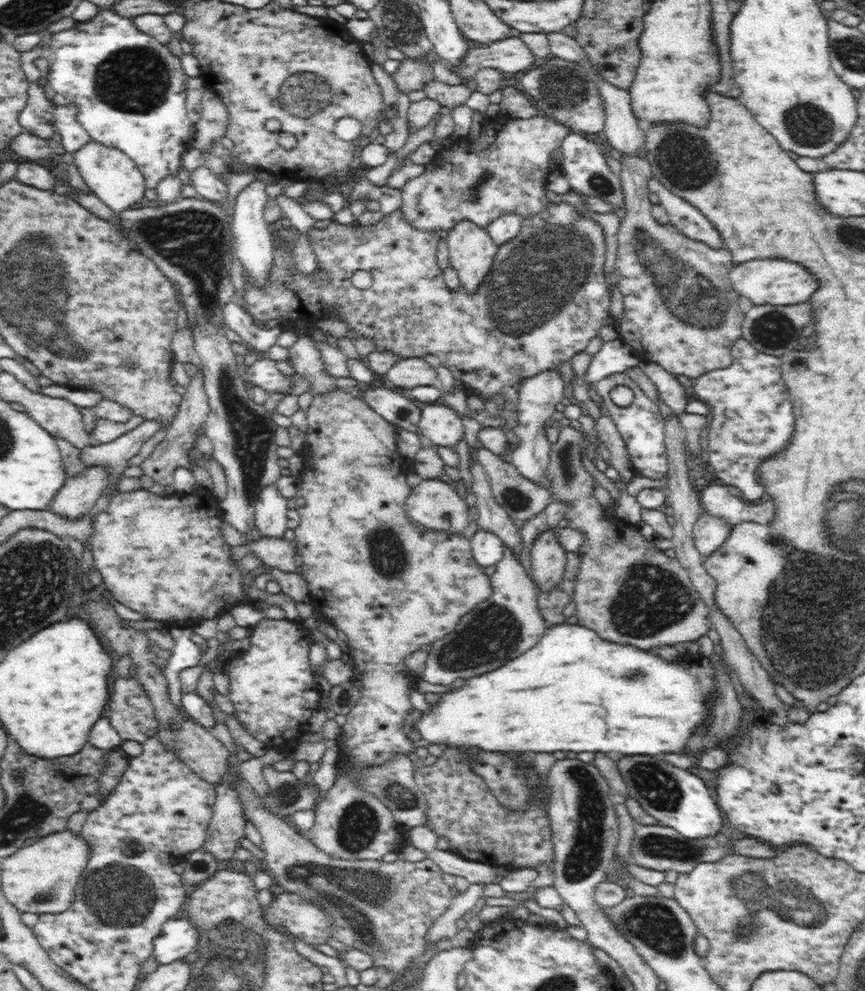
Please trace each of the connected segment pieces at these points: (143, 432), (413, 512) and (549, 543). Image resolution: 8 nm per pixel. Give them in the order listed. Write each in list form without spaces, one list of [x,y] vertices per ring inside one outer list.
[[[144,419],[136,428],[108,443],[92,443],[81,449],[81,461],[86,465],[106,467],[109,487],[126,468],[128,460],[140,452],[140,447],[148,438],[152,438],[158,430],[164,429],[160,421]]]
[[[446,478],[423,479],[414,487],[404,504],[406,515],[412,523],[420,525],[426,529],[434,531],[448,531],[450,533],[460,533],[468,528],[468,508],[460,495],[458,495],[454,485]]]
[[[546,529],[533,541],[530,551],[532,578],[542,592],[558,590],[568,566],[564,551],[554,529]]]

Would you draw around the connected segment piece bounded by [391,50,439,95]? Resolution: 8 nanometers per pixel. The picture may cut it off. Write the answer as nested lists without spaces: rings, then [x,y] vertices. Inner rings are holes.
[[[430,50],[424,58],[400,61],[399,68],[391,74],[398,92],[408,95],[412,91],[423,90],[427,85],[432,85],[435,81],[433,64],[438,58],[436,51]]]

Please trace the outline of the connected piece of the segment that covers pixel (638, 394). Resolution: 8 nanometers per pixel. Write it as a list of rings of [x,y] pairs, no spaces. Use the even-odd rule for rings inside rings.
[[[616,373],[600,380],[595,384],[595,390],[603,400],[603,412],[615,422],[623,441],[625,442],[630,461],[634,468],[634,474],[646,476],[658,480],[667,474],[667,450],[665,447],[664,419],[656,403],[638,386],[636,381],[631,380],[625,373]],[[614,386],[627,386],[634,393],[634,402],[627,407],[616,406],[610,398],[610,390]]]

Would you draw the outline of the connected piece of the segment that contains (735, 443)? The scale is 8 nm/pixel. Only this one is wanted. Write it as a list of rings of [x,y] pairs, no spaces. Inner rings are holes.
[[[742,336],[730,347],[732,364],[697,377],[694,392],[711,409],[707,447],[710,468],[716,478],[736,487],[745,498],[756,500],[765,490],[755,479],[759,464],[784,451],[793,435],[793,404],[781,376],[781,357],[760,352]]]

